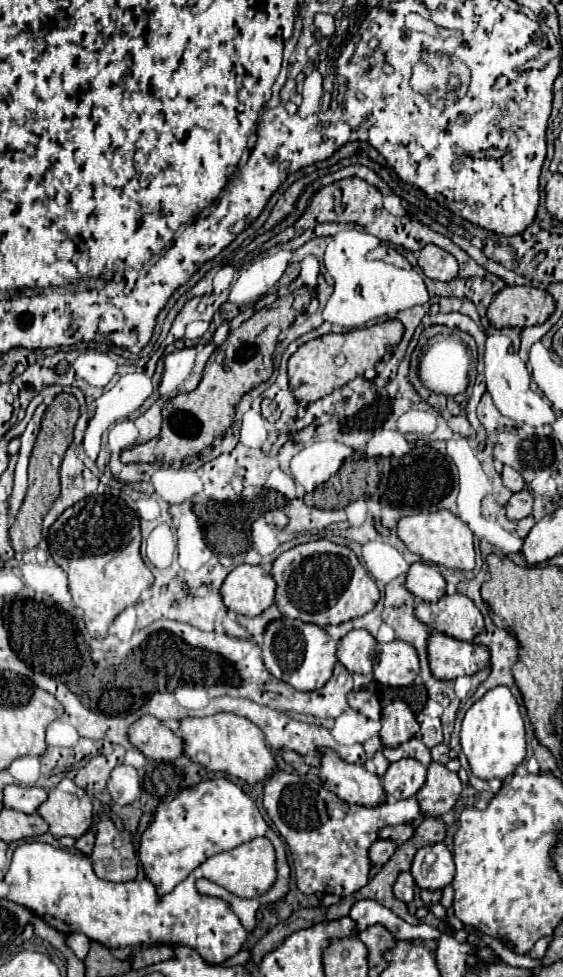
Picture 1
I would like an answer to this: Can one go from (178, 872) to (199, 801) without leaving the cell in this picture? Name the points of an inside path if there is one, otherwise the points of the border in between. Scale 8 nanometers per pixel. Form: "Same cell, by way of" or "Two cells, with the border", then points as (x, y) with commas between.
Same cell, by way of (184, 873), (190, 852), (189, 835)

